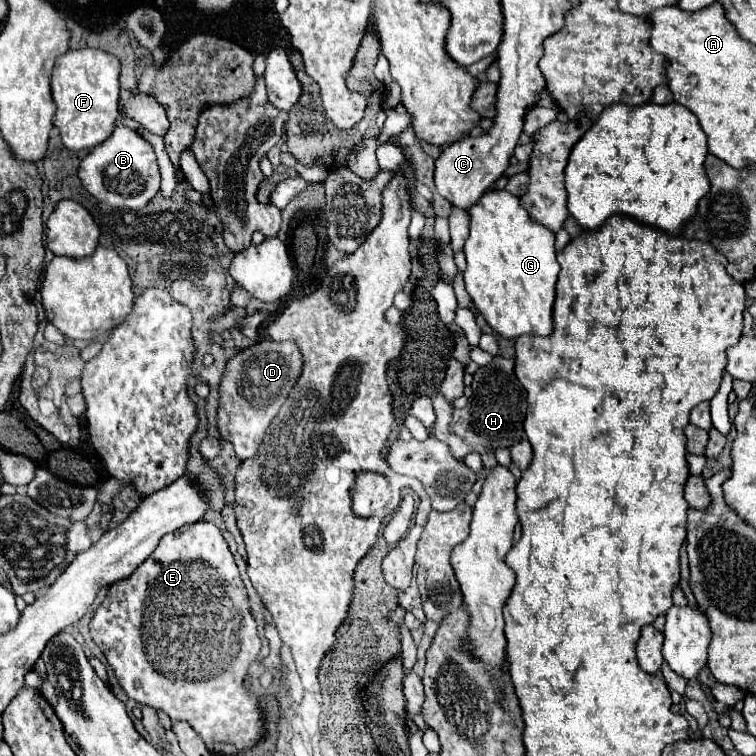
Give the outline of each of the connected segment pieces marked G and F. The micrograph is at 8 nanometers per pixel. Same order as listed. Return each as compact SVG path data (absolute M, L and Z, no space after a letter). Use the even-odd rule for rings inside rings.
M508 191L484 193L468 213L470 213L470 237L466 239L464 245L468 261L464 281L476 311L504 339L516 339L520 335L540 335L540 337L552 335L554 329L552 307L556 297L554 287L560 271L560 265L556 263L554 233L538 223L532 223L528 219L528 213L522 209L518 197L510 195Z
M76 49L56 59L52 69L52 99L56 103L54 125L60 131L62 143L70 151L92 149L104 143L116 125L120 115L120 61L100 49Z

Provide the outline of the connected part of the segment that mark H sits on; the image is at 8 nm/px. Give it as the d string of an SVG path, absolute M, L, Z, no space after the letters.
M496 356L486 367L480 367L474 373L474 395L468 401L470 407L454 409L450 417L444 417L444 397L440 393L434 397L436 425L430 435L444 441L456 459L464 459L472 451L486 453L500 447L510 449L526 437L522 427L526 415L526 391L520 381L516 381L514 359Z

